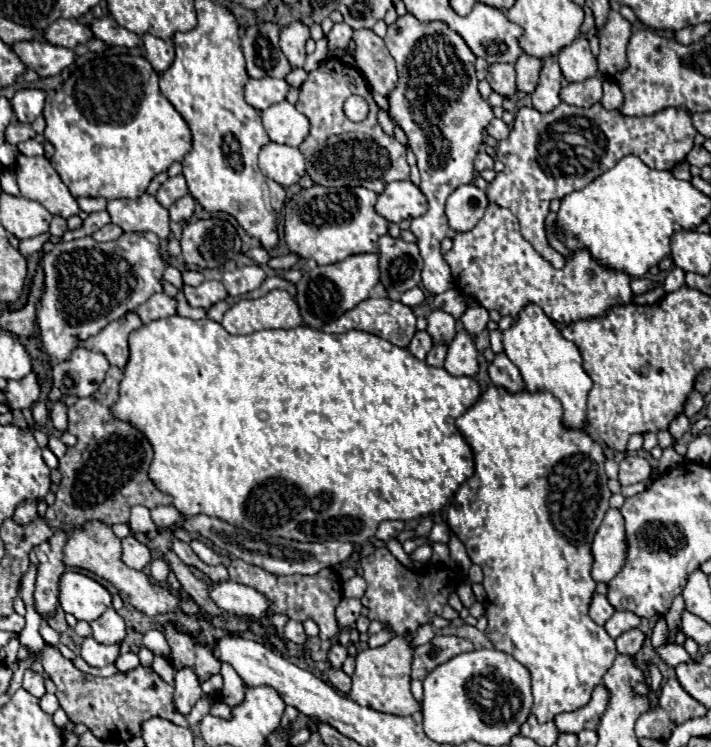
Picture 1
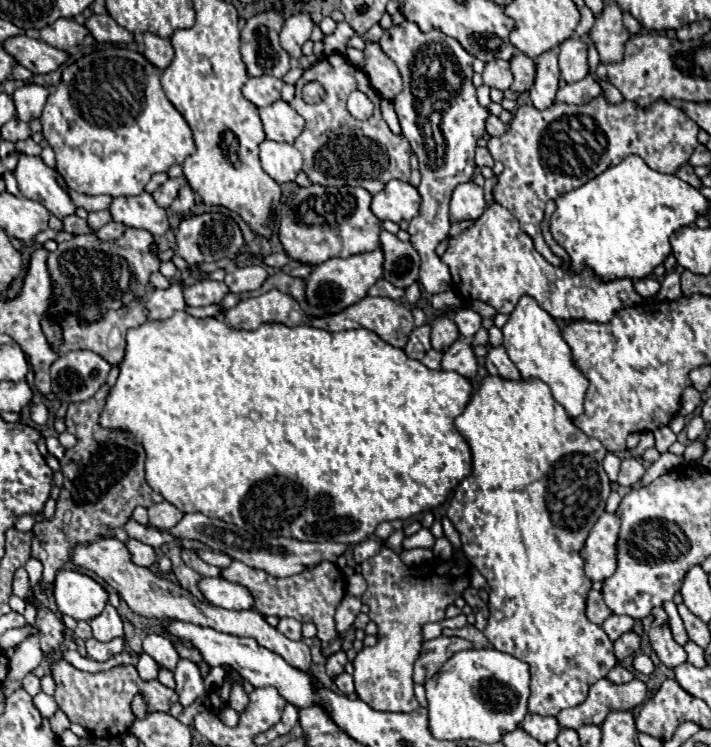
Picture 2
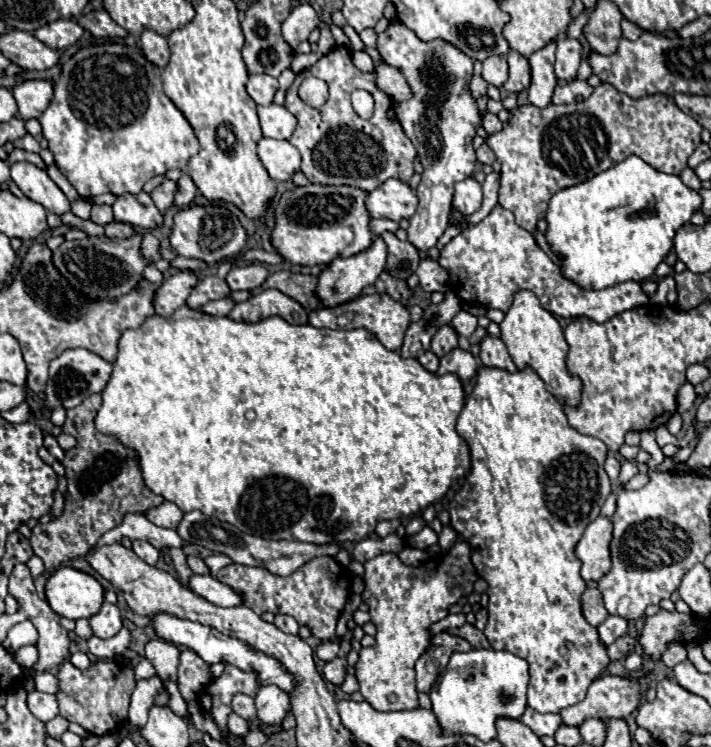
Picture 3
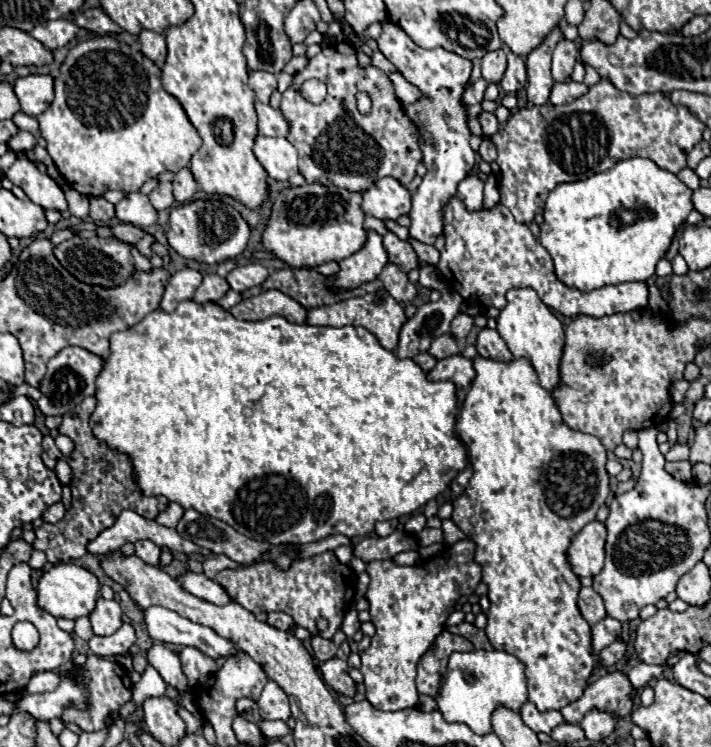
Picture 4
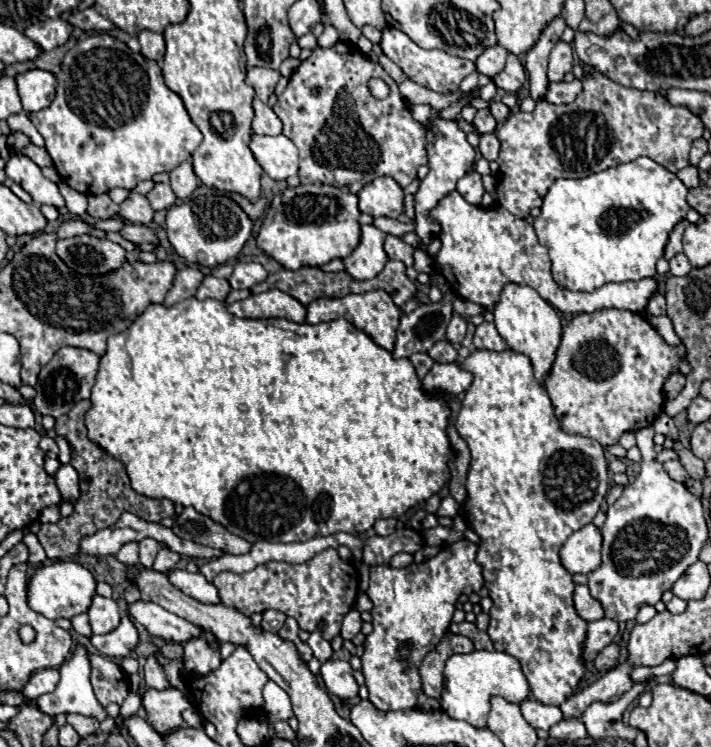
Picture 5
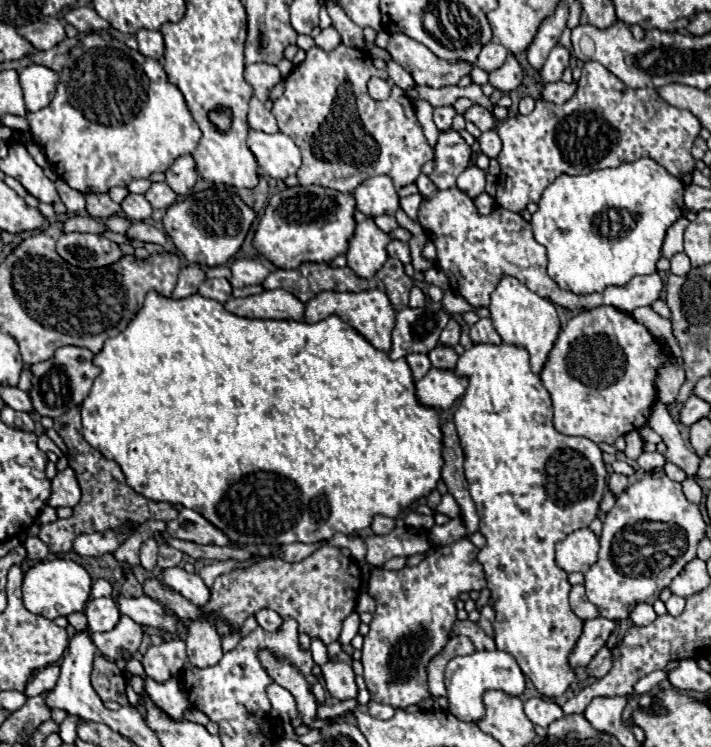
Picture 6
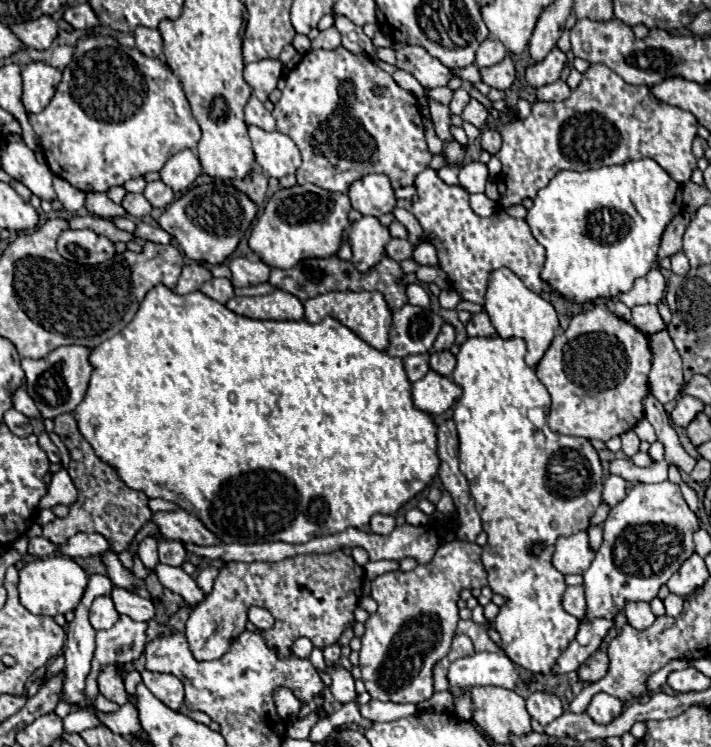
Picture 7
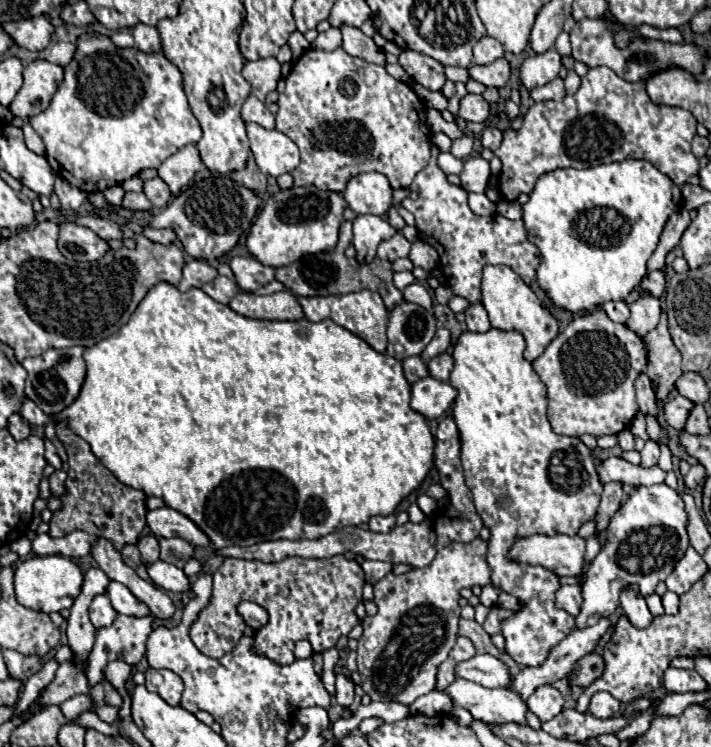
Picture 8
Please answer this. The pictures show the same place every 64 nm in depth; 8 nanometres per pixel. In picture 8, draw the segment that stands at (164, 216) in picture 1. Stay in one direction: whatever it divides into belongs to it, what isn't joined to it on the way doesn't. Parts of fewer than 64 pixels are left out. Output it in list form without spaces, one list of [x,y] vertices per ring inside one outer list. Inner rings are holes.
[[[126,192],[122,206],[132,210],[132,212],[146,212],[146,210],[152,208],[150,200],[142,192]]]

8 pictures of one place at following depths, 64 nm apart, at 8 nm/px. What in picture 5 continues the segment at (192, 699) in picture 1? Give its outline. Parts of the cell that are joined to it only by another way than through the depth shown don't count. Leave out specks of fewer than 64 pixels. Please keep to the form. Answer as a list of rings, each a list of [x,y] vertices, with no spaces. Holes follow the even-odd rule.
[[[206,632],[202,638],[194,638],[184,644],[184,668],[192,676],[206,676],[208,672],[214,672],[220,666],[220,652],[206,646],[206,640],[214,638],[210,632]]]

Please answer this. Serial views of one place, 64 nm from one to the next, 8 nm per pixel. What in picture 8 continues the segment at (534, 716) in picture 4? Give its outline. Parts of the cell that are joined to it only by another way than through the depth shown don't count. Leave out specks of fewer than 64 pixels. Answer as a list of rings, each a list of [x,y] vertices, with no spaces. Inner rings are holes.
[[[550,684],[540,686],[528,698],[528,708],[530,708],[530,712],[534,712],[540,718],[540,722],[548,722],[554,716],[558,716],[562,712],[562,706],[564,706],[564,698]]]

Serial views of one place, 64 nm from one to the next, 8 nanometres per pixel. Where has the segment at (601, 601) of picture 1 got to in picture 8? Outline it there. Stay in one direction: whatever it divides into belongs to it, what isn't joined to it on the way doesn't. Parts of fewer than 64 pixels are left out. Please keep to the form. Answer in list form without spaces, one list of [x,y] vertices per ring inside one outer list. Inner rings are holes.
[[[562,586],[556,592],[556,606],[566,610],[572,616],[580,614],[580,604],[582,604],[582,588],[580,586]]]

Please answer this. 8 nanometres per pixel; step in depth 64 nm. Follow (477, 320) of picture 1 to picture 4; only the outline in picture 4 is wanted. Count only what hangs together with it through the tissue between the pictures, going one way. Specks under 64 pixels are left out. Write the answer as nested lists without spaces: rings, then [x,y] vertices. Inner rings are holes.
[[[460,312],[454,320],[452,320],[452,326],[450,326],[450,332],[452,332],[452,336],[454,338],[466,338],[468,334],[470,334],[470,330],[472,330],[472,326],[474,326],[474,318],[472,316],[468,316],[468,314],[464,314],[464,312]]]

